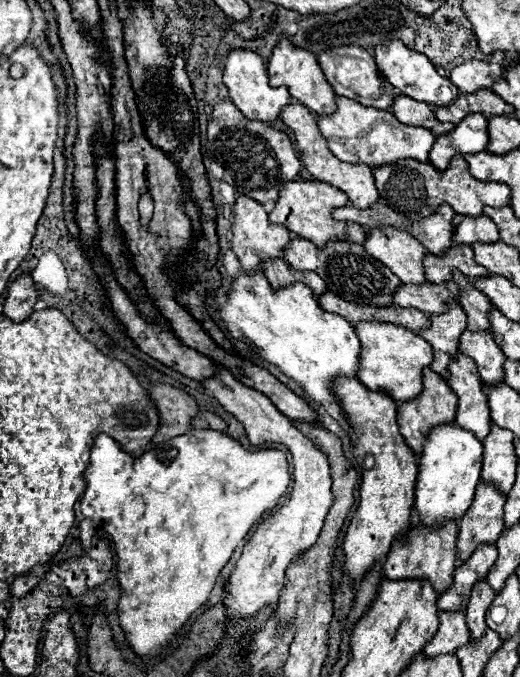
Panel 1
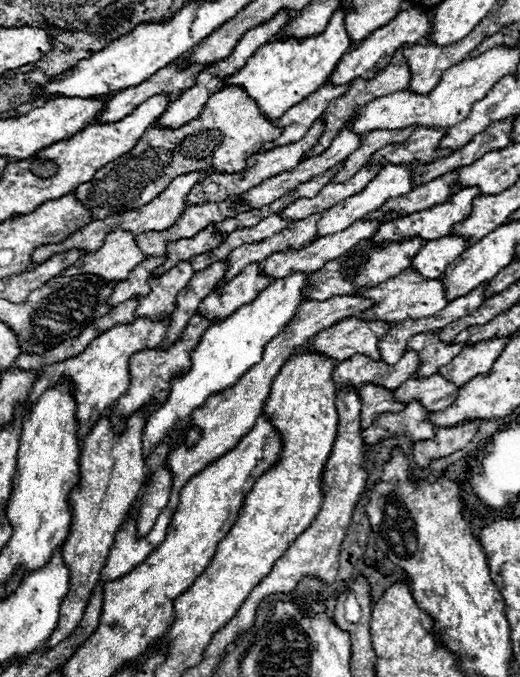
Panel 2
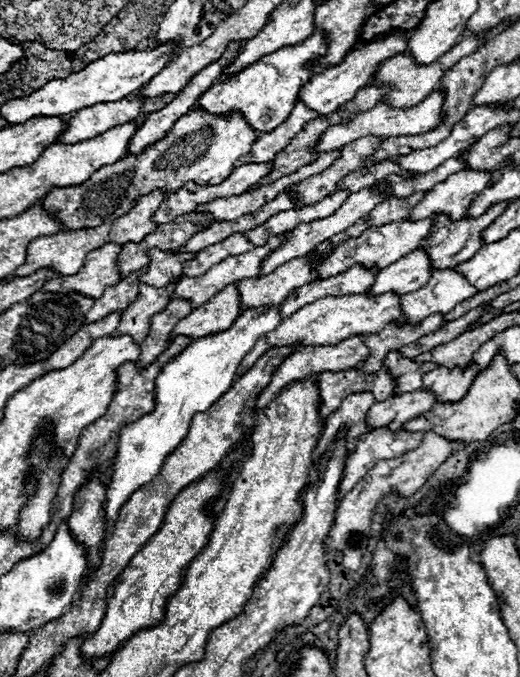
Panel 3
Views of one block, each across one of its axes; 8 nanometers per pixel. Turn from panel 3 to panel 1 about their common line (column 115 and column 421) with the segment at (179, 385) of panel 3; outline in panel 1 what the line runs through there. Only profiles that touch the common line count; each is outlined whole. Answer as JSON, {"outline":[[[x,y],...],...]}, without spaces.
{"outline":[[[436,426],[424,440],[424,456],[420,460],[416,484],[416,512],[428,528],[440,528],[448,520],[464,518],[472,506],[476,486],[482,472],[482,444],[474,434],[456,426]]]}

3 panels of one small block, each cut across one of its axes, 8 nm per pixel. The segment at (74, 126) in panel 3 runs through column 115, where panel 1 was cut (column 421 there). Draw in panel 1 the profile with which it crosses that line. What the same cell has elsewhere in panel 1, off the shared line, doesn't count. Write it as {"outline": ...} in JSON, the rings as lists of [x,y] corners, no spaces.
{"outline":[[[404,94],[396,96],[394,104],[392,104],[392,114],[408,126],[422,126],[428,130],[434,130],[438,134],[448,134],[454,130],[454,126],[436,122],[436,118],[432,118],[432,106],[428,106],[426,102],[412,102],[412,98],[404,98]]]}

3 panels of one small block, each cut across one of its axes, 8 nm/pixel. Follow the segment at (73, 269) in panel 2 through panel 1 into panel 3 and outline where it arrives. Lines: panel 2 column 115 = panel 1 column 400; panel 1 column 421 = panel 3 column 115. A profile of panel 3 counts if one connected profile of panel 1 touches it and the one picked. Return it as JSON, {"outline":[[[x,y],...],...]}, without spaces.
{"outline":[[[112,242],[90,252],[86,256],[86,262],[78,274],[72,274],[70,278],[58,276],[50,282],[46,282],[44,290],[48,292],[70,292],[76,290],[80,294],[100,298],[104,294],[106,286],[114,286],[122,280],[118,274],[118,256],[122,252],[122,246],[114,246]]]}

